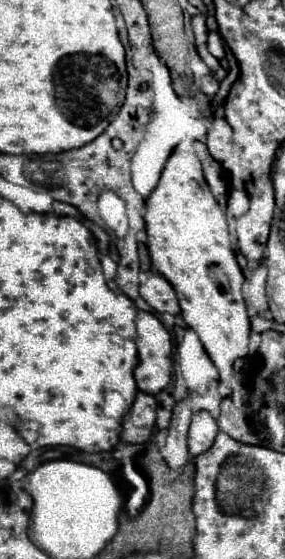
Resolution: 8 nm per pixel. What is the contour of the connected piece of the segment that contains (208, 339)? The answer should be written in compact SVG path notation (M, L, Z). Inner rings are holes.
M171 152L161 180L155 186L155 190L147 196L145 202L145 230L149 234L149 252L155 270L175 288L179 296L179 306L183 320L193 328L199 336L199 340L205 346L205 352L213 360L213 364L219 368L219 380L229 382L233 374L233 364L237 358L243 358L247 354L249 344L249 316L243 302L243 272L235 260L235 254L231 250L225 212L217 198L211 194L205 176L201 160L195 154L187 152Z

